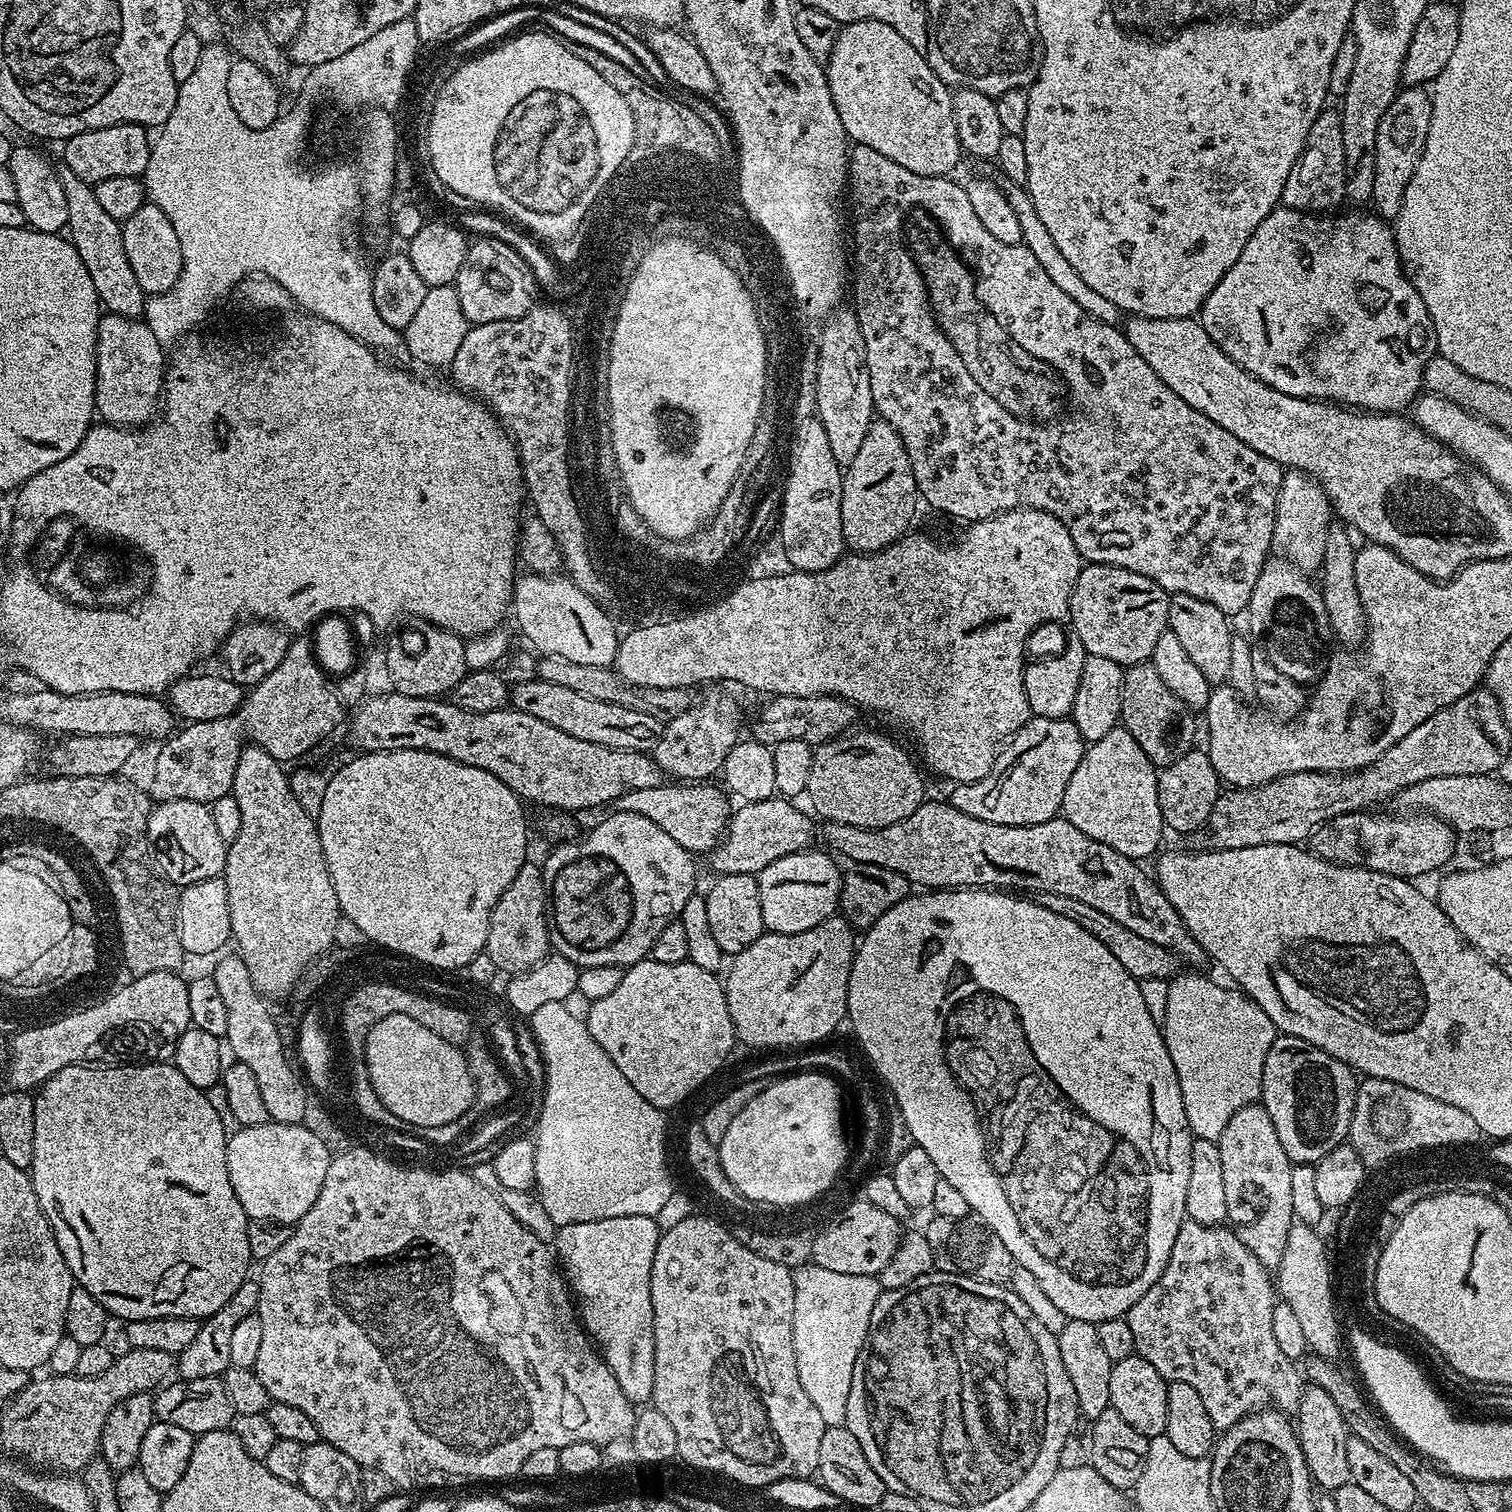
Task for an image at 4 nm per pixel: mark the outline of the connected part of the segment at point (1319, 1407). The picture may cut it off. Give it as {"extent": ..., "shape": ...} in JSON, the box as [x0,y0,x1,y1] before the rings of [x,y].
{"extent":[1294,1386,1352,1494],"shape":[[[1315,1386],[1305,1387],[1300,1404],[1294,1413],[1295,1431],[1299,1436],[1302,1454],[1315,1485],[1325,1488],[1328,1494],[1335,1493],[1337,1488],[1346,1486],[1352,1479],[1350,1462],[1346,1459],[1346,1442],[1350,1435],[1346,1422],[1339,1412],[1334,1398],[1326,1390]]]}

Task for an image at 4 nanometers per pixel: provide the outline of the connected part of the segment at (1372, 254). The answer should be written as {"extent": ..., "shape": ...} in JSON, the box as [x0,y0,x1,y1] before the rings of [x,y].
{"extent":[1198,206,1437,414],"shape":[[[1277,206],[1250,234],[1250,242],[1246,242],[1246,250],[1238,254],[1238,262],[1226,270],[1226,274],[1210,290],[1206,302],[1200,308],[1198,319],[1200,325],[1220,345],[1221,350],[1235,364],[1242,366],[1254,378],[1266,382],[1266,386],[1274,386],[1274,390],[1282,390],[1282,394],[1303,396],[1313,400],[1335,402],[1341,406],[1357,406],[1373,414],[1396,414],[1404,408],[1424,388],[1423,374],[1427,362],[1437,355],[1434,322],[1430,318],[1430,310],[1426,310],[1426,302],[1422,302],[1422,294],[1409,282],[1404,273],[1404,265],[1400,262],[1400,250],[1396,246],[1396,233],[1393,225],[1385,217],[1372,210],[1356,210],[1353,216],[1332,216],[1336,214],[1316,215],[1300,212],[1297,208]]]}

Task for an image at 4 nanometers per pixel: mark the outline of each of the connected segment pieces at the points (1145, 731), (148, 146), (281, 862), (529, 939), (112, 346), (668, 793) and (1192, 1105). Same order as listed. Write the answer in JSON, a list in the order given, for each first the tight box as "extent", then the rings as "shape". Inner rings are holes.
[{"extent":[1120,663,1196,769],"shape":[[[1152,663],[1134,664],[1125,671],[1122,682],[1122,706],[1120,707],[1122,726],[1134,737],[1138,746],[1142,746],[1146,758],[1150,758],[1150,762],[1155,764],[1157,769],[1178,762],[1182,754],[1193,751],[1195,744],[1192,743],[1196,740],[1196,724],[1192,721],[1192,716],[1193,713],[1172,693],[1170,686],[1166,686],[1166,682],[1158,678],[1158,670],[1154,670]]]},{"extent":[63,124,152,186],"shape":[[[115,124],[74,134],[63,141],[63,167],[74,170],[74,174],[78,174],[80,180],[85,180],[93,186],[106,178],[143,177],[152,153],[152,140],[148,132],[149,129],[142,124]]]},{"extent":[222,746,342,998],"shape":[[[246,746],[240,752],[230,794],[238,802],[242,826],[238,829],[238,838],[228,845],[222,873],[230,902],[232,940],[240,947],[238,954],[246,962],[250,982],[265,998],[287,997],[296,988],[309,965],[333,947],[334,928],[342,915],[338,894],[334,894],[334,882],[328,873],[320,831],[314,817],[306,814],[298,798],[294,798],[288,785],[289,773],[284,772],[284,768],[281,761],[261,748]]]},{"extent":[487,863,550,974],"shape":[[[524,863],[522,870],[518,870],[514,882],[510,882],[510,886],[506,886],[502,898],[498,898],[498,902],[492,911],[492,921],[488,924],[487,954],[493,959],[497,969],[504,971],[505,968],[508,974],[527,972],[529,968],[540,963],[550,952],[548,917],[546,915],[546,885],[541,865],[532,863]]]},{"extent":[96,312,165,430],"shape":[[[113,312],[101,315],[96,339],[96,412],[99,419],[129,430],[149,423],[157,415],[162,400],[165,367],[165,345],[154,338],[154,330],[150,330],[143,319]]]},{"extent":[614,782,730,854],"shape":[[[661,782],[653,788],[622,794],[614,801],[614,808],[617,812],[642,814],[642,818],[650,818],[650,822],[662,826],[662,830],[666,830],[666,834],[670,834],[670,838],[674,838],[674,842],[687,852],[708,854],[720,843],[730,819],[729,797],[723,787],[715,788],[714,785],[712,782]]]},{"extent":[1162,971,1278,1141],"shape":[[[1184,971],[1171,977],[1166,984],[1168,993],[1164,996],[1164,1020],[1162,1016],[1164,1041],[1178,1074],[1188,1131],[1197,1140],[1219,1141],[1222,1130],[1226,1130],[1226,1122],[1230,1122],[1230,1118],[1234,1118],[1234,1114],[1242,1110],[1242,1106],[1261,1099],[1260,1083],[1264,1059],[1278,1033],[1274,1022],[1270,1022],[1263,1010],[1247,996],[1199,976],[1196,973],[1199,971]]]}]

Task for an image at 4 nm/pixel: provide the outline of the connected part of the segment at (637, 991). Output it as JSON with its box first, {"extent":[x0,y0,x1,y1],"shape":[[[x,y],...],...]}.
{"extent":[586,958,738,1110],"shape":[[[651,958],[639,960],[625,971],[622,982],[610,994],[591,1001],[587,1007],[586,1023],[594,1042],[610,1054],[614,1066],[626,1074],[630,1086],[661,1110],[682,1103],[695,1088],[702,1087],[727,1062],[732,1047],[738,1044],[721,977],[702,970],[702,966],[694,966],[689,959],[677,964]]]}

